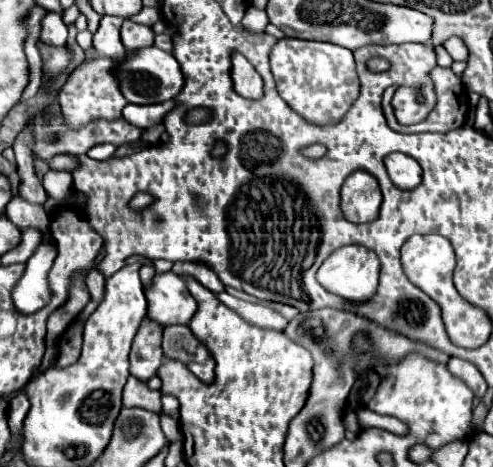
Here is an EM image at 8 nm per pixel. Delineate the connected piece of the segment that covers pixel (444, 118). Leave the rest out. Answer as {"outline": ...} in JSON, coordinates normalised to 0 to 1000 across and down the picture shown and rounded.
{"outline":[[[882,143],[874,152],[882,195],[886,195],[886,225],[870,242],[870,251],[846,268],[809,268],[797,238],[793,238],[793,208],[777,208],[777,246],[785,268],[809,285],[907,285],[943,263],[943,246],[951,233],[947,221],[947,191],[935,169],[899,143]]]}

